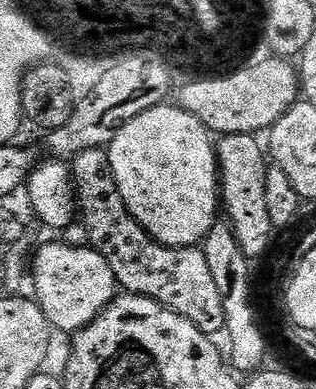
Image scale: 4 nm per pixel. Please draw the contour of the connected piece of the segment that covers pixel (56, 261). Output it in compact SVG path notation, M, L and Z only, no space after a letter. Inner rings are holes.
M54 239L31 257L35 300L58 334L72 335L86 329L118 296L119 286L107 259L94 249L71 247Z

